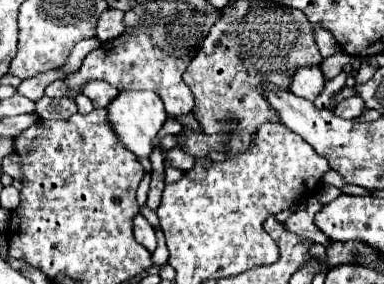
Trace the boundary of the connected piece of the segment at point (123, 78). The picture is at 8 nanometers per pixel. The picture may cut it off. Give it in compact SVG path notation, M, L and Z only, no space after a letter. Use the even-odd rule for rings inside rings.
M143 19L135 29L125 31L119 39L113 39L111 43L101 43L99 49L91 51L85 59L83 65L77 73L67 77L67 85L71 91L71 97L79 95L83 89L83 83L91 79L103 79L117 87L119 91L123 89L147 89L153 91L161 97L165 103L165 111L171 117L181 117L191 113L195 99L191 89L183 83L183 73L187 69L187 63L191 61L191 53L183 59L173 57L173 55L163 55L163 51L155 49L151 43L151 37L147 33L149 29L149 19Z

